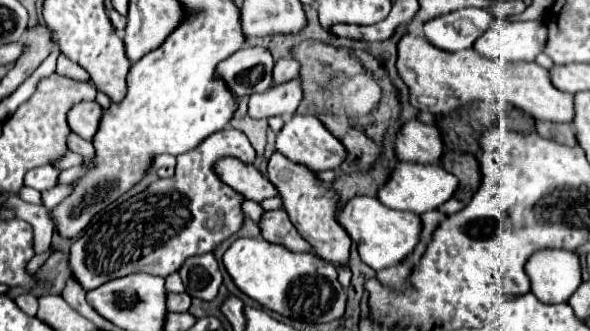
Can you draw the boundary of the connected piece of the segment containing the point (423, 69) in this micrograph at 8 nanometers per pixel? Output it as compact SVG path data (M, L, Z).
M403 34L401 40L397 42L397 64L395 66L397 66L397 74L409 88L409 102L415 108L427 110L431 114L449 114L467 102L489 100L489 102L509 102L515 108L521 108L525 114L531 114L537 120L567 122L567 124L573 120L573 96L557 90L549 80L549 72L535 62L511 64L511 62L503 62L503 60L487 60L485 56L479 56L473 48L467 48L463 52L445 52L445 50L435 48L423 36Z

